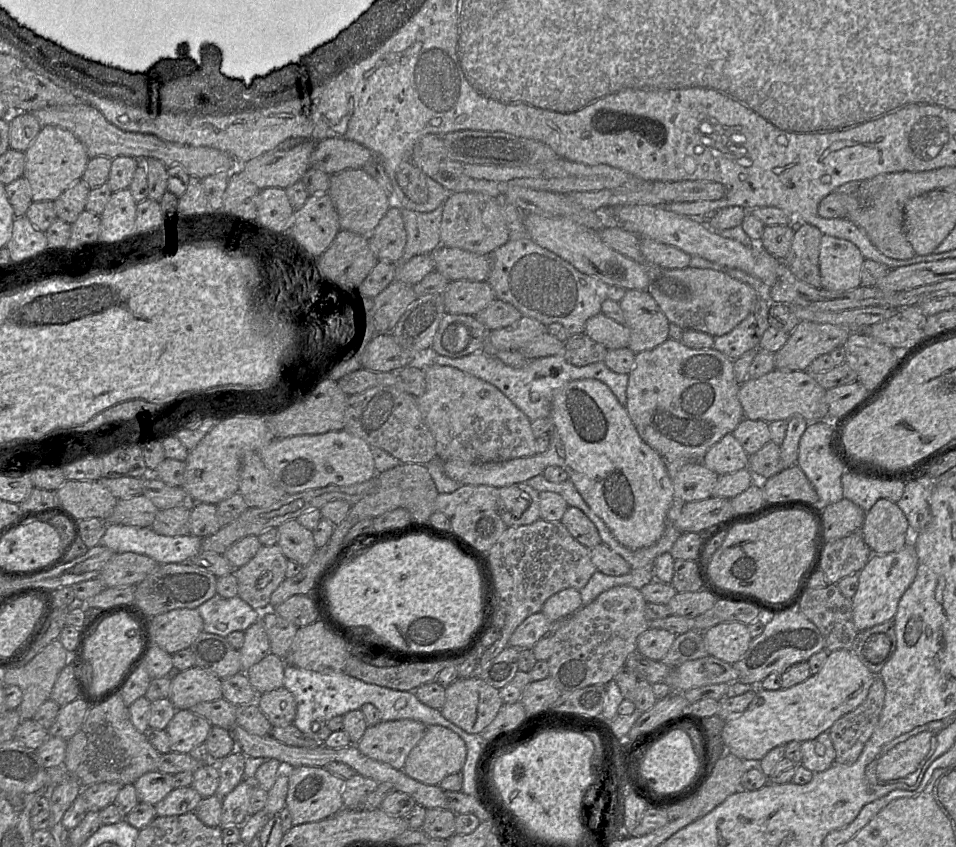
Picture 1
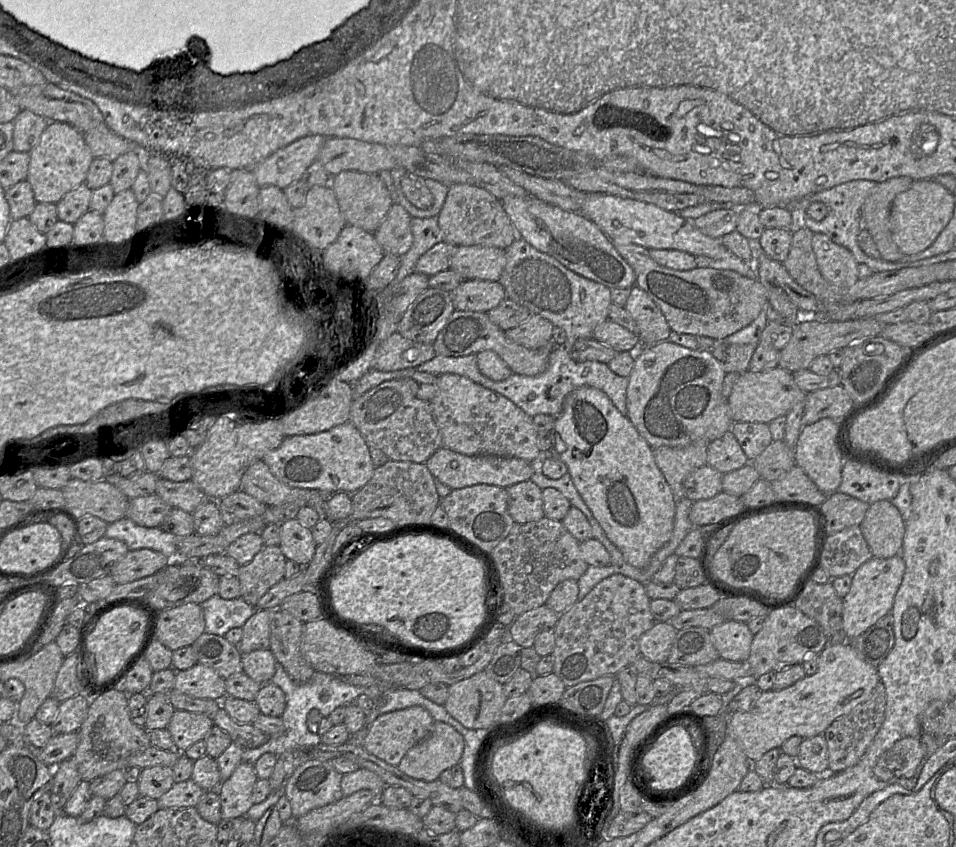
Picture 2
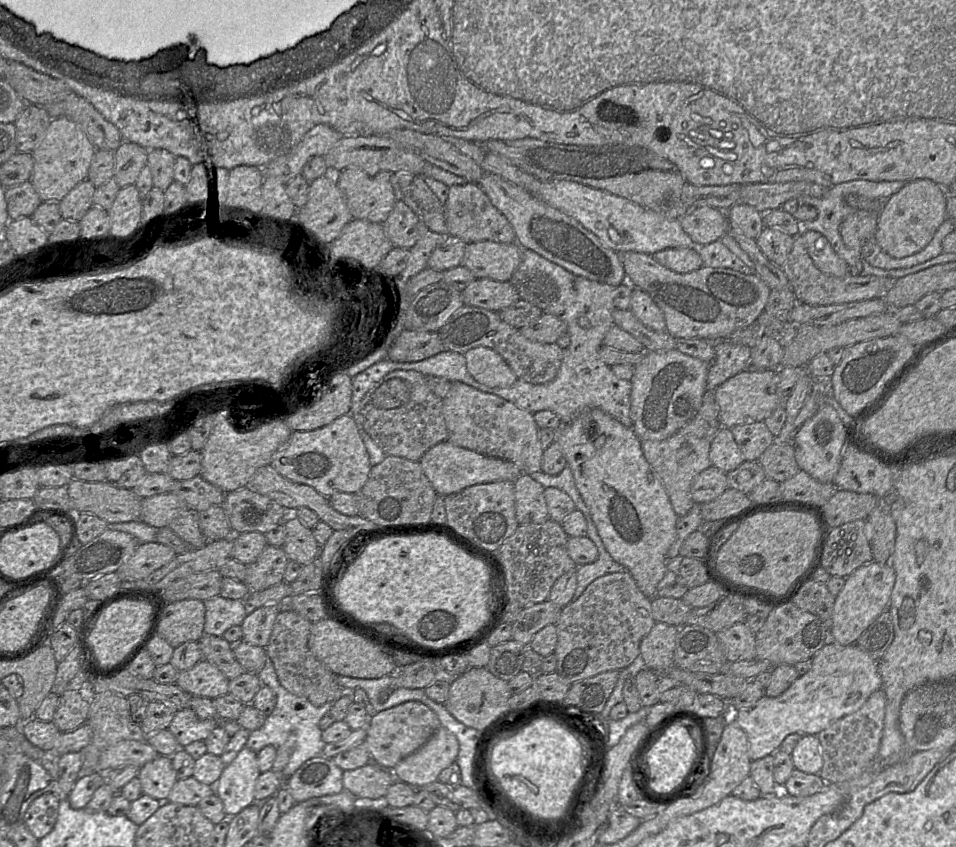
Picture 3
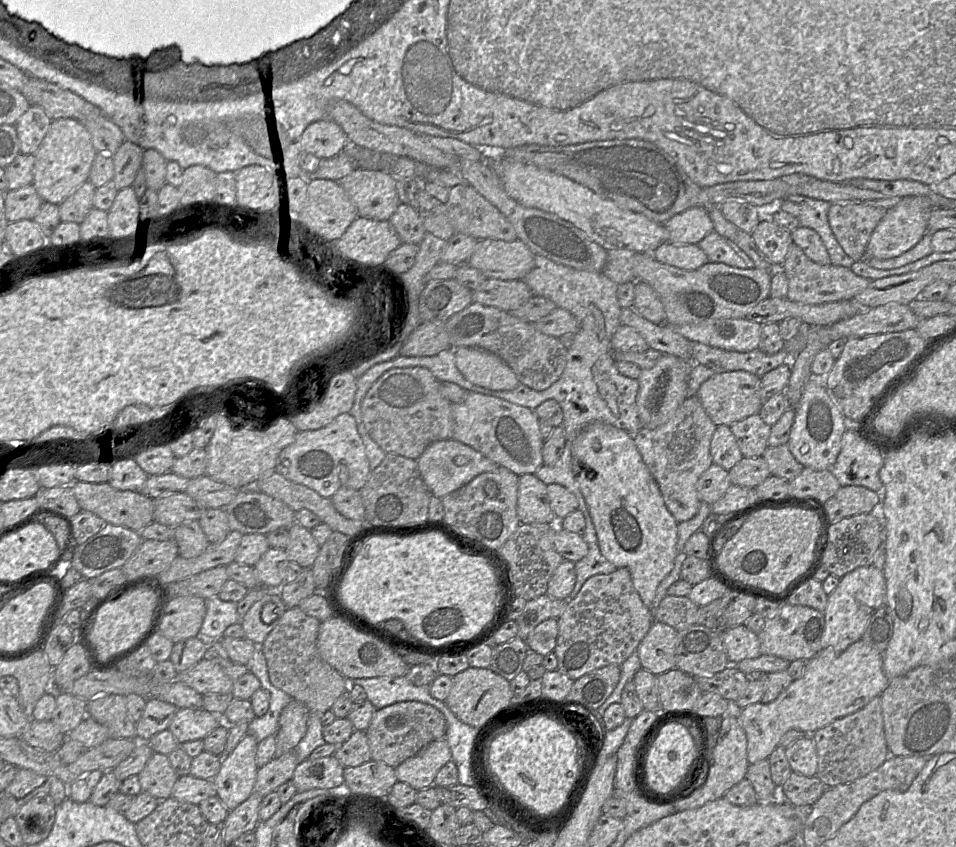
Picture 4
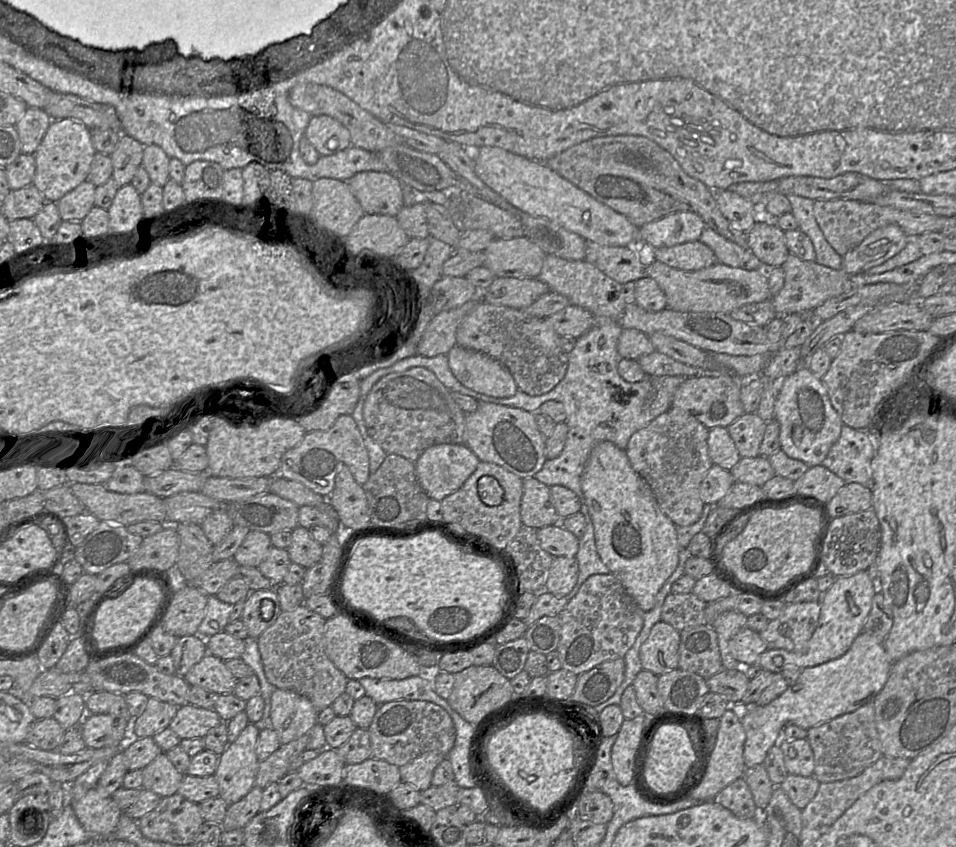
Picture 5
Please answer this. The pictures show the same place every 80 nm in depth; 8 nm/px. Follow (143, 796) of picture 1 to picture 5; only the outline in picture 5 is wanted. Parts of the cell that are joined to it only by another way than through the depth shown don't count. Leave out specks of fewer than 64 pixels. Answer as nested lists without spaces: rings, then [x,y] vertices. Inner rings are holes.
[[[160,753],[142,771],[142,788],[152,791],[160,797],[177,793],[184,777],[184,774],[170,762],[166,753]]]

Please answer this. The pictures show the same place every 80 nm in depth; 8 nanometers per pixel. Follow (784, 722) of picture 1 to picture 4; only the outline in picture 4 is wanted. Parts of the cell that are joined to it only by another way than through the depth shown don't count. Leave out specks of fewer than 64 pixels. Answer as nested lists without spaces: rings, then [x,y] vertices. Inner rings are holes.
[[[863,640],[851,644],[842,652],[832,647],[822,649],[807,661],[803,675],[792,683],[772,702],[749,705],[737,712],[737,718],[747,738],[747,759],[749,764],[768,759],[773,750],[780,745],[784,734],[791,730],[799,730],[806,735],[813,734],[833,721],[847,716],[863,708],[887,688],[889,680],[883,670],[883,653],[880,653]]]

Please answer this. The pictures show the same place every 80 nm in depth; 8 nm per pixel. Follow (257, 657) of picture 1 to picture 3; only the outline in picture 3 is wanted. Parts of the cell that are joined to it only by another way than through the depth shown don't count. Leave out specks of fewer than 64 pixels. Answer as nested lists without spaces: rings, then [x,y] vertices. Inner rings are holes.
[[[271,604],[262,606],[247,615],[241,625],[243,641],[266,648],[277,616],[285,607],[285,604]]]

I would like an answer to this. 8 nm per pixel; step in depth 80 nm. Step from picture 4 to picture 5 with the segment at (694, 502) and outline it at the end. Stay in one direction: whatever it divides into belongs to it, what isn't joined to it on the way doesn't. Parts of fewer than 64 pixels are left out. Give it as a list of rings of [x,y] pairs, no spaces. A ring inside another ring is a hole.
[[[669,409],[635,432],[625,449],[629,462],[649,485],[661,511],[676,527],[690,526],[701,517],[700,485],[713,463],[708,451],[709,429],[691,414]]]

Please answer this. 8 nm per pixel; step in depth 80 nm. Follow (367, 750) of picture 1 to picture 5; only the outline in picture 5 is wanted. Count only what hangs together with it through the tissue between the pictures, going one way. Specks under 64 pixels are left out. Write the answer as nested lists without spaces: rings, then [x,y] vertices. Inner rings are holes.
[[[397,700],[378,704],[368,731],[372,757],[398,767],[428,751],[439,751],[447,757],[456,739],[455,726],[448,712],[424,700]]]

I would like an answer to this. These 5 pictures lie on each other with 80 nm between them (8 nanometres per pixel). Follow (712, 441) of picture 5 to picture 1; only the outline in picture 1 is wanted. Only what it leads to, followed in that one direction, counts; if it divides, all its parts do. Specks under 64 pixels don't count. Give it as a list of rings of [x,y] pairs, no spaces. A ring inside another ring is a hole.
[[[726,434],[709,448],[702,463],[716,474],[725,475],[748,468],[749,455],[732,434]]]

